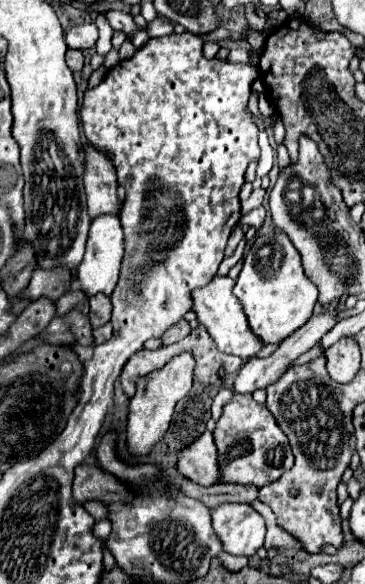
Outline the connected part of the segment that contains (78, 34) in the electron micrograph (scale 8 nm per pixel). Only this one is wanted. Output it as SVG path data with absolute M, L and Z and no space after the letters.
M94 22L72 26L72 28L66 30L66 44L68 44L68 48L86 50L86 48L94 46L96 40L98 40L98 28L96 28Z

